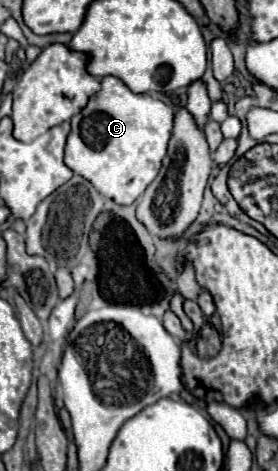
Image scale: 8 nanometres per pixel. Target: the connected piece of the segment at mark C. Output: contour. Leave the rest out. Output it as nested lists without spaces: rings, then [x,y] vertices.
[[[104,76],[100,90],[72,116],[64,164],[84,176],[106,198],[132,204],[156,178],[170,140],[174,110],[150,94],[136,94],[116,76]]]

